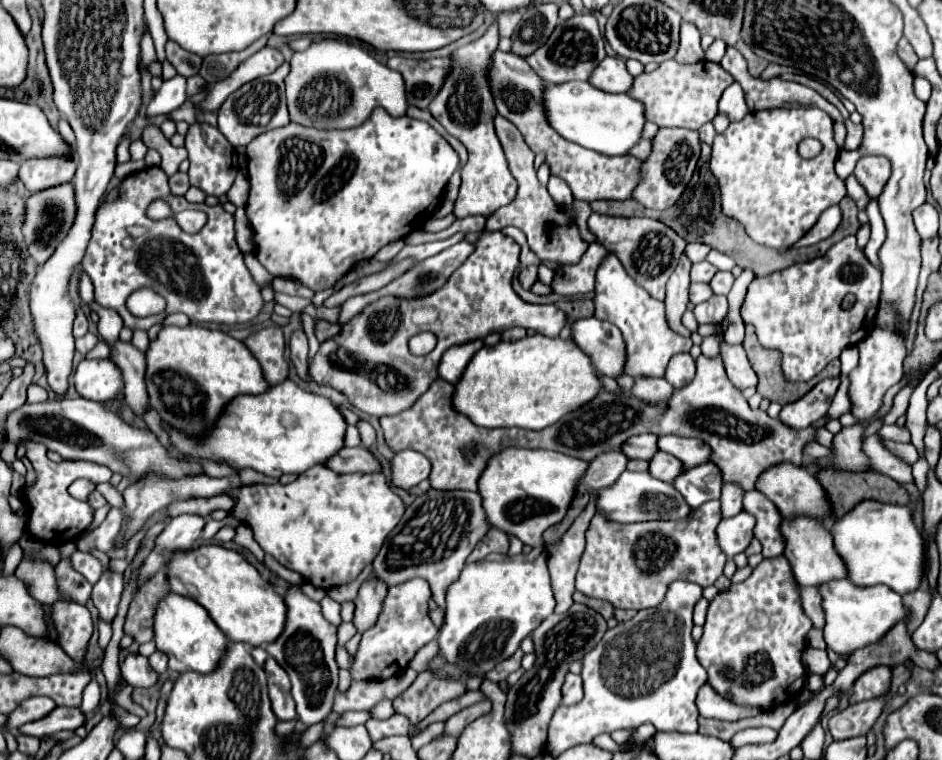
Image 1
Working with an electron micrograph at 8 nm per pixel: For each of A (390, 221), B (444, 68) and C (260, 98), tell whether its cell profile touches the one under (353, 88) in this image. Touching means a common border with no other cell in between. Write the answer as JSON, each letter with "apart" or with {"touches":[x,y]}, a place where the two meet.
{"A":{"touches":[352,126]},"B":{"touches":[403,81]},"C":{"touches":[285,90]}}

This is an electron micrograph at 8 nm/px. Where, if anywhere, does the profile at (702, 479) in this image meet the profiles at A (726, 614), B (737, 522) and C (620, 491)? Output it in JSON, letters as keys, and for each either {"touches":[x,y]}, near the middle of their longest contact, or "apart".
{"A":"apart","B":"apart","C":{"touches":[682,495]}}

